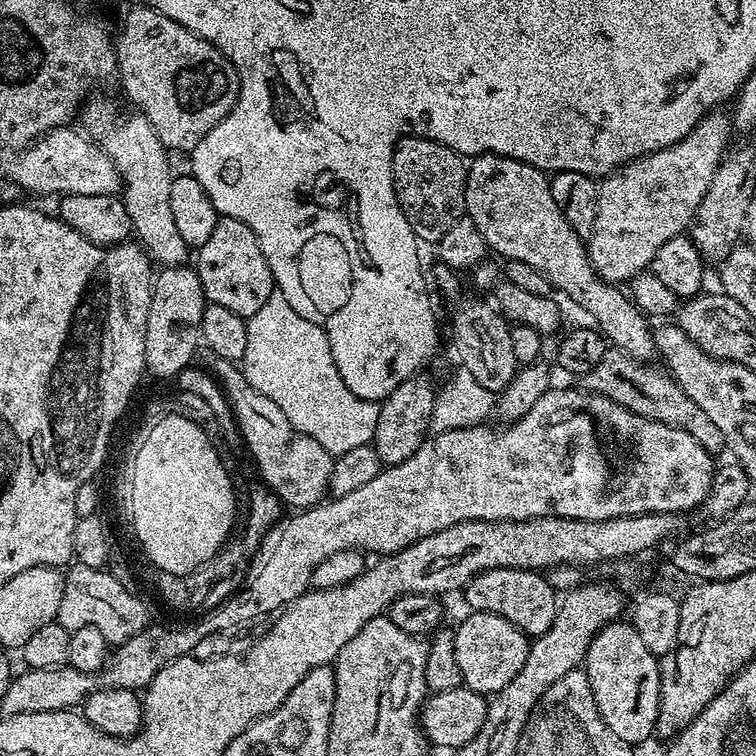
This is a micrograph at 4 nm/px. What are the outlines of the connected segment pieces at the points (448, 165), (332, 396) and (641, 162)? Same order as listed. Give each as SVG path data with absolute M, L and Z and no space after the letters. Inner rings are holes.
M402 136L392 148L392 191L402 214L406 214L408 228L414 230L417 241L432 240L438 242L454 222L458 222L465 215L466 178L468 170L465 157L459 152L450 150L445 144L437 140L430 140L427 136Z
M273 290L270 298L266 298L266 303L263 304L262 310L258 310L258 314L247 317L247 321L246 354L242 361L244 376L250 382L250 386L254 386L254 390L262 390L262 394L266 394L266 398L270 398L270 402L276 403L278 410L282 410L282 414L286 414L290 426L294 426L296 431L314 438L314 442L318 442L318 446L322 446L327 452L332 453L333 457L340 456L346 450L355 450L357 446L371 444L374 438L374 430L378 426L380 404L375 400L358 398L350 390L350 386L346 386L346 382L342 382L342 374L338 374L338 366L334 366L334 354L330 354L328 335L317 324L310 322L310 318L302 318L302 314L298 314L298 310L294 310L294 306L290 306L290 302L286 302L286 298L278 290Z
M718 110L707 113L698 126L674 146L645 153L599 181L598 218L594 218L594 230L586 237L586 247L590 262L601 280L615 285L631 281L651 265L658 250L670 238L681 236L689 229L698 205L709 189L710 179L726 154L730 134L734 130L731 117L722 113Z

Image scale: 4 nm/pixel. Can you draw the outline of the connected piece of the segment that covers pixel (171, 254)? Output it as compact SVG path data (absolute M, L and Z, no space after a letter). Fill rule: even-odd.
M95 96L83 105L82 116L84 112L85 122L96 127L100 135L99 147L116 163L121 174L122 199L126 214L130 214L135 239L157 265L166 268L187 265L190 249L186 242L182 242L174 223L174 214L170 210L170 186L174 172L168 169L169 149L165 148L158 134L154 134L154 126L150 126L150 122L139 112L123 112L106 97Z

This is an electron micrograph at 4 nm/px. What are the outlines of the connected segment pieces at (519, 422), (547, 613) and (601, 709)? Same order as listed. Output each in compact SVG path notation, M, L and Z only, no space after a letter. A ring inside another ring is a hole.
M549 387L548 392L542 394L542 398L538 398L538 402L534 402L534 407L526 410L526 414L522 414L522 418L511 421L507 426L500 426L504 428L498 429L497 432L492 428L488 428L489 426L477 426L474 428L455 428L454 430L446 430L445 432L429 435L428 439L422 442L422 446L418 446L418 450L414 450L414 454L410 454L410 458L406 458L397 464L381 467L378 475L370 478L370 482L366 482L366 486L358 486L358 490L354 490L345 496L325 499L323 502L314 504L310 508L297 511L295 514L292 514L292 517L289 515L283 523L275 524L264 535L259 550L247 562L246 571L243 573L245 575L244 585L229 600L222 601L197 628L168 629L149 626L138 634L134 634L134 638L130 638L124 644L119 645L111 653L110 659L102 672L102 676L108 679L105 681L117 688L131 688L133 690L147 688L154 678L154 674L158 670L162 670L162 666L166 666L178 656L195 653L197 651L196 647L200 644L200 636L212 636L215 632L228 632L231 628L238 627L239 624L248 624L251 620L258 619L259 616L269 615L268 617L271 617L273 614L279 613L285 606L291 604L293 600L298 599L299 596L303 596L305 592L309 591L315 568L320 563L325 562L326 558L336 551L359 549L368 554L376 552L375 555L377 557L392 556L395 552L406 550L411 544L418 542L422 538L430 538L430 534L438 534L450 526L461 524L467 520L537 520L539 516L561 516L561 518L574 518L575 520L609 520L619 516L641 516L647 512L688 514L691 508L699 509L703 505L708 492L712 489L712 477L714 475L713 453L707 452L701 444L694 442L694 438L690 438L690 434L686 434L684 428L675 428L669 424L654 422L650 418L642 418L638 414L618 406L618 402L614 402L610 398L593 396L591 392L577 388ZM596 424L604 424L604 452L600 449L599 438L596 437Z
M495 568L486 570L482 574L473 576L470 583L462 590L462 597L469 605L467 606L473 612L489 612L498 614L506 618L519 632L524 633L529 638L535 638L546 634L550 630L551 624L556 618L558 607L558 593L555 588L550 586L547 575L531 568Z
M619 618L600 629L590 642L582 667L588 673L598 714L602 714L606 726L610 726L618 738L633 746L653 739L660 709L660 661L646 650L632 623Z

